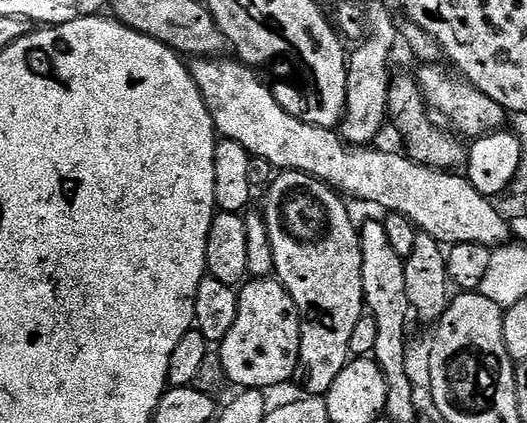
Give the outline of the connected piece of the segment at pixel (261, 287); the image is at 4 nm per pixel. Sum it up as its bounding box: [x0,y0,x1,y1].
[219,276,301,391]

